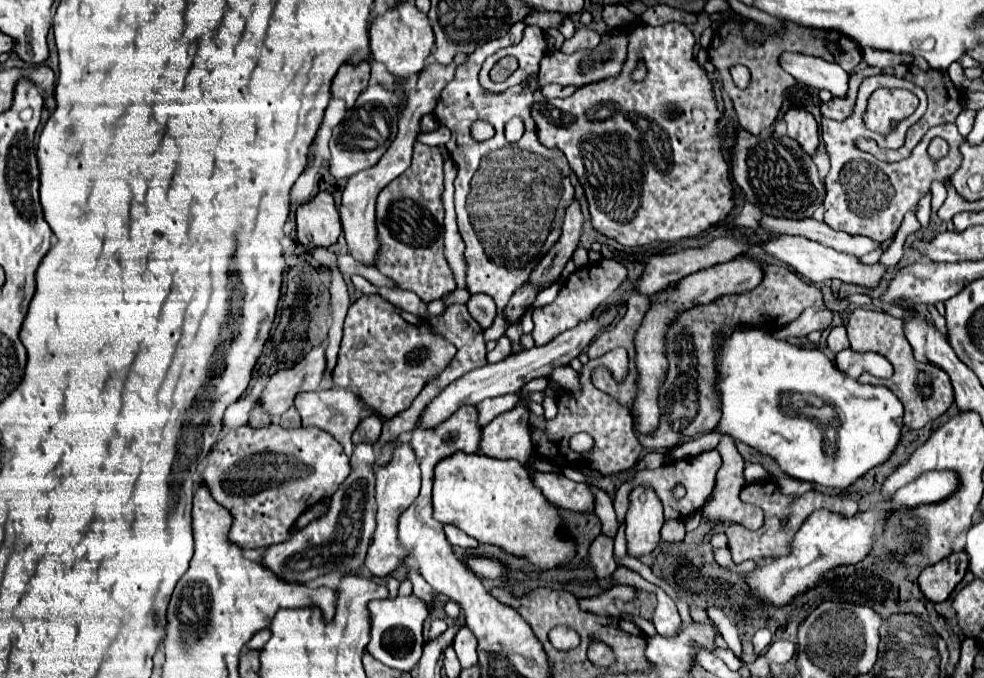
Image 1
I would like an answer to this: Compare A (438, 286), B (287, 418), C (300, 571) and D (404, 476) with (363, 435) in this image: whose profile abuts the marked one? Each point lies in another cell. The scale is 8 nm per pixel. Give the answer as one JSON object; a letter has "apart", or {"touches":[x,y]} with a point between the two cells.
{"A":"apart","B":"apart","C":{"touches":[364,442]},"D":"apart"}

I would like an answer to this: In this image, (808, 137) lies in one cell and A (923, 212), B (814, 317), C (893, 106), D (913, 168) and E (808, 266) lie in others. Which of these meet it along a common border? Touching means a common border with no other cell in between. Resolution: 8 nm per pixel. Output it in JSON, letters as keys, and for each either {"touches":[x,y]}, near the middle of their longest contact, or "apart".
{"A":"apart","B":"apart","C":"apart","D":{"touches":[820,133]},"E":"apart"}

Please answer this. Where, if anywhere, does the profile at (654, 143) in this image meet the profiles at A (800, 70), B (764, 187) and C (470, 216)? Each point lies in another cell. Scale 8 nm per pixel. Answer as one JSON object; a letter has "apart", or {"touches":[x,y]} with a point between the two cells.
{"A":"apart","B":{"touches":[730,173]},"C":{"touches":[542,143]}}

